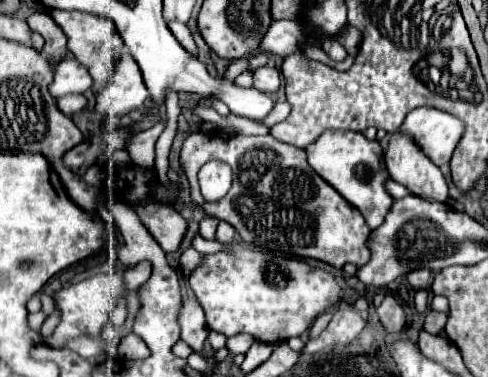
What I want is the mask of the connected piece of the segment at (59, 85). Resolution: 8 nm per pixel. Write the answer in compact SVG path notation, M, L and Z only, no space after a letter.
M73 58L73 60L65 60L57 66L55 78L51 84L51 94L53 94L53 98L61 98L65 94L83 94L91 86L93 86L93 78L89 76L87 66L79 64Z

